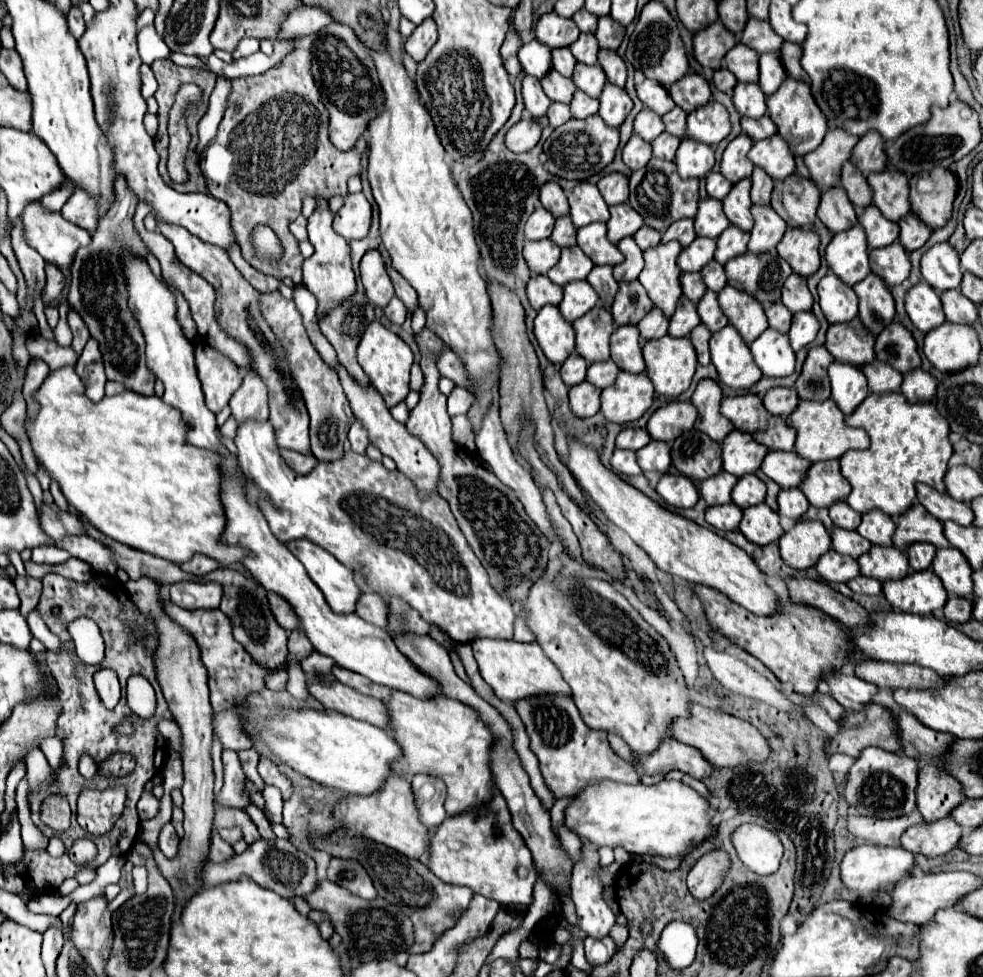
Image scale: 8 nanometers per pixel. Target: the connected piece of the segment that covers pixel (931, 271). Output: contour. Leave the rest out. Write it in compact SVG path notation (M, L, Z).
M948 241L932 245L922 255L920 271L922 271L924 281L930 283L938 293L946 289L956 289L962 281L958 253Z

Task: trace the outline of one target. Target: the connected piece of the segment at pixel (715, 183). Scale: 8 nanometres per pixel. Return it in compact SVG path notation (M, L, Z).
M710 173L708 177L706 177L706 191L708 191L708 195L712 197L712 199L718 199L718 201L722 201L728 193L730 193L730 183L724 179L724 175L722 173Z

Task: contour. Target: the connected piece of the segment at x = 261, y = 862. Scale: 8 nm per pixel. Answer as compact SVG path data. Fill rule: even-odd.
M260 839L252 845L248 845L248 849L242 855L234 855L232 859L228 859L226 863L212 863L208 861L202 869L202 881L204 885L222 885L228 881L238 881L240 877L248 877L252 879L256 885L260 885L262 889L270 889L282 897L306 897L310 895L316 885L318 885L318 877L316 877L316 863L310 855L306 855L304 851L296 849L290 841L286 839L276 839L276 841L266 841Z

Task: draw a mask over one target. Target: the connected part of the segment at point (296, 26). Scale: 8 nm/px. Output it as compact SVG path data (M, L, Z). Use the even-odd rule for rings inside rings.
M302 5L298 9L294 9L288 19L282 23L280 35L278 39L300 39L300 37L308 37L316 31L320 31L322 27L326 27L332 21L332 17L316 7L308 7Z

